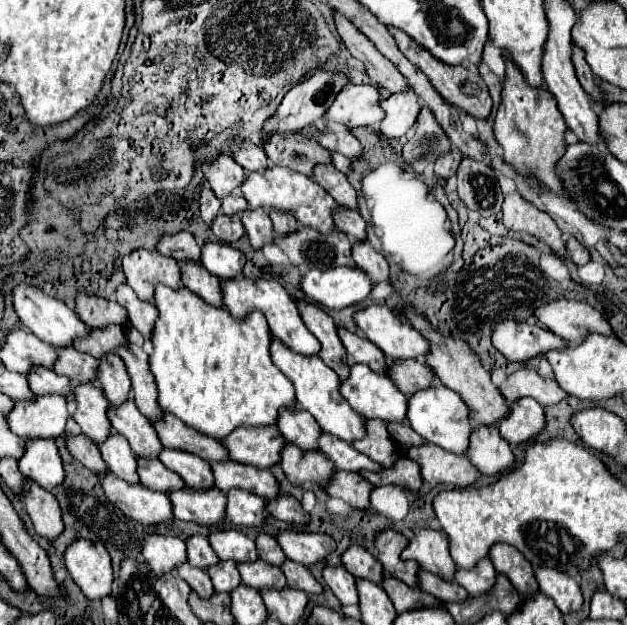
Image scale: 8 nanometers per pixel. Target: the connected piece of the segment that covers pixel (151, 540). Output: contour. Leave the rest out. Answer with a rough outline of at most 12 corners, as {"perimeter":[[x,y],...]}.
{"perimeter":[[146,535],[142,555],[156,575],[186,563],[186,543]]}

